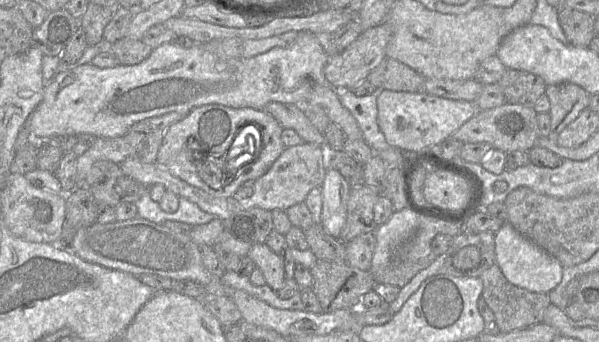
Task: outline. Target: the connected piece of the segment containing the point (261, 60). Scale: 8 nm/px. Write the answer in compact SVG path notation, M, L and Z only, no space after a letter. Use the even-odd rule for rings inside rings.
M299 32L296 39L290 45L274 47L265 53L244 60L222 60L214 53L208 51L204 43L195 43L194 46L186 49L179 46L174 41L168 42L153 49L145 60L136 65L119 65L113 68L99 68L91 63L86 63L75 68L59 72L50 82L45 83L43 99L28 119L28 130L33 141L50 141L51 138L58 135L79 136L82 134L91 134L95 137L102 138L117 138L123 137L134 124L144 119L161 116L170 112L176 112L186 116L192 109L201 105L221 104L232 108L250 107L255 109L264 109L264 107L270 102L305 105L310 101L310 94L313 85L331 86L324 75L324 67L329 61L329 58L330 57L325 53L324 49L315 37L315 34L311 32Z

